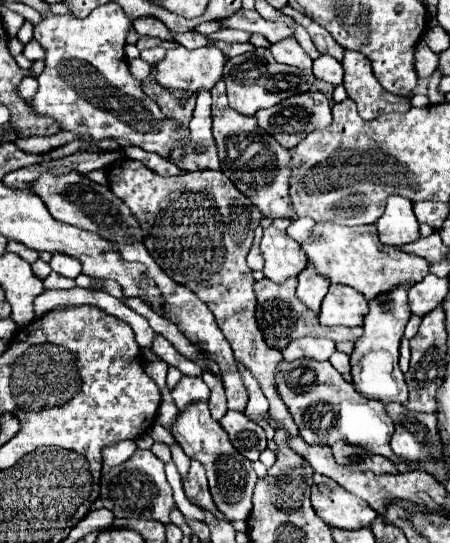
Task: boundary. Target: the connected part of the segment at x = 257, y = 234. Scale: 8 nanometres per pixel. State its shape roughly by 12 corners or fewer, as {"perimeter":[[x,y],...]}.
{"perimeter":[[258,226],[254,232],[251,252],[247,264],[253,270],[263,270],[263,256],[260,243],[263,228]]}

